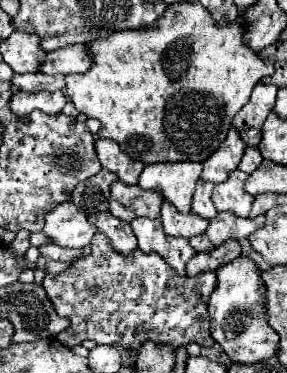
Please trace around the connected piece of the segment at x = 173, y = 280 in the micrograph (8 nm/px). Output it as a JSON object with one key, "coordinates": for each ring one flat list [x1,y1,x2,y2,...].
{"coordinates":[[95,234,91,240,91,252,79,260,75,260,61,274,47,274,43,280,43,288,53,302,59,316,69,318,69,328,57,334,57,340,63,346,77,346,83,340,95,340,97,344,109,344,115,348,123,348,125,352,139,354,139,348,145,342,155,342,161,346,171,346,173,350,187,346,191,342,199,346,215,346,215,340,209,332,209,312,207,302,213,290,217,288,215,272,203,272,195,278,179,276,171,266,159,258,159,254,143,254,141,250,131,252,129,256,119,256,111,246,107,246,107,238,103,234]]}

